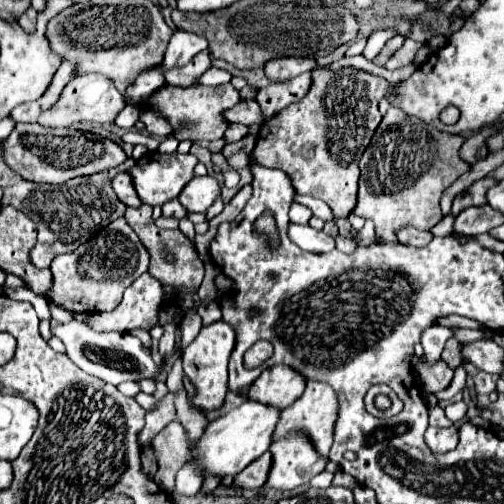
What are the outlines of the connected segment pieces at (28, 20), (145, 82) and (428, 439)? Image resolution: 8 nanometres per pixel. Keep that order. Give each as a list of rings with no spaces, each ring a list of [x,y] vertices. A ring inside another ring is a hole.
[[[29,7],[25,13],[23,13],[23,17],[19,19],[19,25],[25,29],[25,31],[33,31],[35,29],[37,19],[37,11],[33,9],[33,7]]]
[[[153,69],[143,71],[143,73],[137,77],[137,81],[129,87],[129,91],[127,91],[129,103],[131,103],[131,105],[137,105],[143,95],[147,95],[147,93],[151,93],[151,91],[163,87],[163,85],[165,85],[165,75],[163,75],[163,71],[153,71]]]
[[[429,427],[425,431],[425,443],[433,453],[447,453],[457,447],[459,437],[457,437],[457,427]]]

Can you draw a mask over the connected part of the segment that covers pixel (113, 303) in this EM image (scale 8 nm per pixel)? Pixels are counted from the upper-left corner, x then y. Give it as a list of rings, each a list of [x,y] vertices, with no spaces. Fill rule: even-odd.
[[[121,217],[111,225],[101,229],[89,243],[79,245],[73,253],[59,255],[51,263],[53,287],[43,297],[49,303],[55,303],[71,313],[99,313],[111,311],[119,305],[123,291],[127,285],[145,273],[149,267],[149,253],[141,245],[137,233],[129,227],[129,223]]]

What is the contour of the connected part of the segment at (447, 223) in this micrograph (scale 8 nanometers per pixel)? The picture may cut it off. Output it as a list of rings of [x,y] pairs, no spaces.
[[[452,214],[443,217],[443,219],[431,229],[431,233],[435,236],[441,237],[452,234],[454,221],[455,217],[453,217]]]

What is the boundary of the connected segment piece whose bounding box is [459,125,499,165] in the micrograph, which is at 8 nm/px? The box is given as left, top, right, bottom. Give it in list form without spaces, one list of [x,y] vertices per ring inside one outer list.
[[[499,125],[489,127],[489,129],[481,129],[479,133],[471,135],[471,137],[461,145],[461,149],[459,149],[459,157],[461,157],[465,163],[469,163],[469,165],[473,165],[473,163],[477,163],[477,161],[485,159],[485,157],[487,157],[485,137],[493,135],[497,129],[499,129]]]

